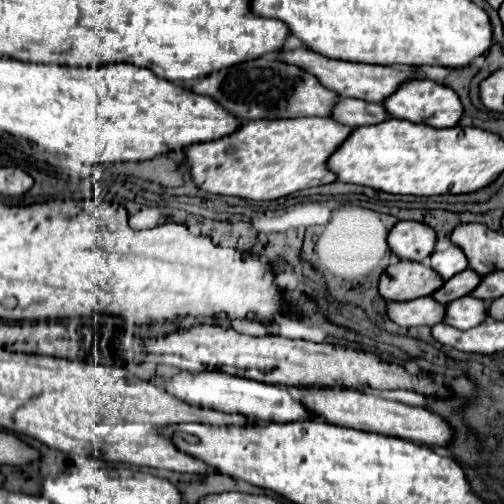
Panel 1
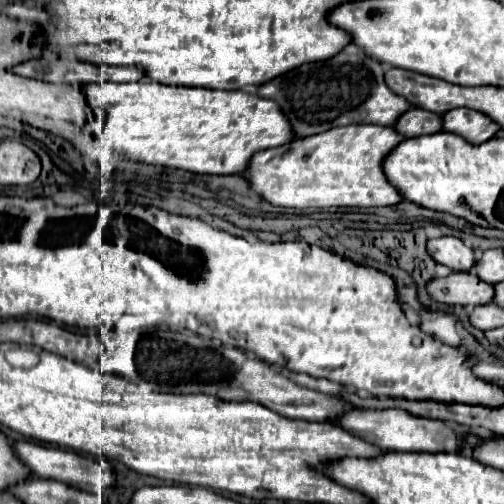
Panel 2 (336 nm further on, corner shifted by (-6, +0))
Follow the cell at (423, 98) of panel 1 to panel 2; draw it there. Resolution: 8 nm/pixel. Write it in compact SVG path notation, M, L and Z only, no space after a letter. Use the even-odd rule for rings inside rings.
M455 108L443 114L443 130L459 134L471 144L481 144L493 138L499 126L483 112L471 108Z

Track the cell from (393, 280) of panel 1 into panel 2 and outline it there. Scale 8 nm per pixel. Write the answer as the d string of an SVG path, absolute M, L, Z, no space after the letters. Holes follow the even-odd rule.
M453 272L445 278L433 278L429 282L429 294L435 302L441 304L479 306L491 302L493 286L479 280L473 272Z

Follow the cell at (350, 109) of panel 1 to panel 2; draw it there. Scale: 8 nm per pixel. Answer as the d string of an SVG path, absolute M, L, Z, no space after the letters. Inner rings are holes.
M411 108L403 112L397 122L395 130L403 138L413 138L413 136L423 136L423 134L433 134L441 130L441 116L435 112L427 112L421 108Z

